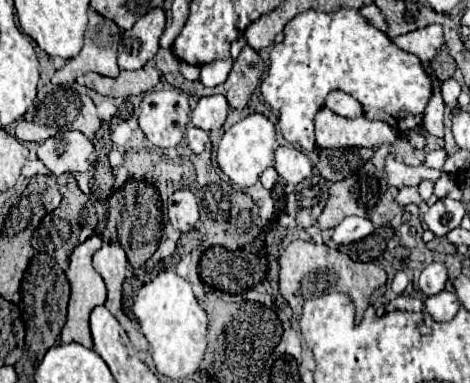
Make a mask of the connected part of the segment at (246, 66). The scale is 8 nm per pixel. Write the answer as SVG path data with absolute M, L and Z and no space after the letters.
M243 47L243 51L233 63L233 69L227 81L209 89L207 95L221 93L227 97L231 107L243 109L249 97L253 95L253 91L259 87L263 73L265 73L265 61L259 57L259 53L253 47Z

